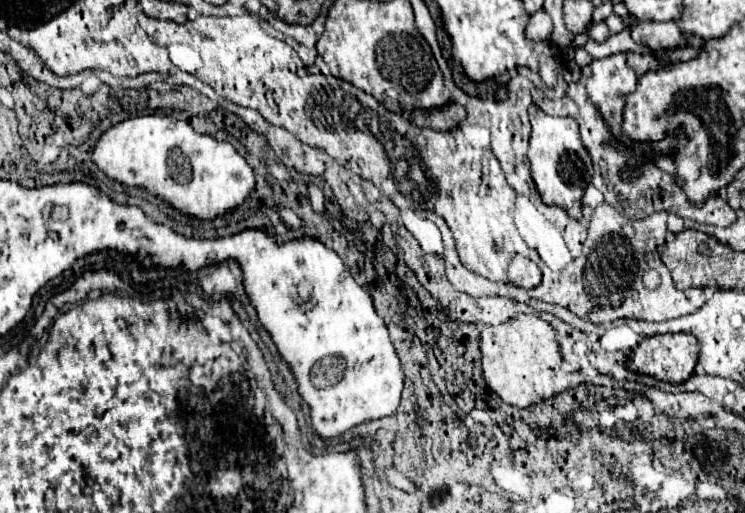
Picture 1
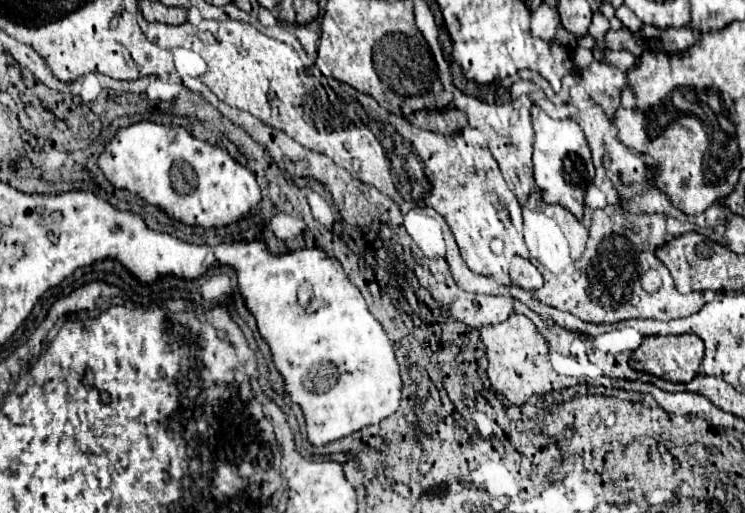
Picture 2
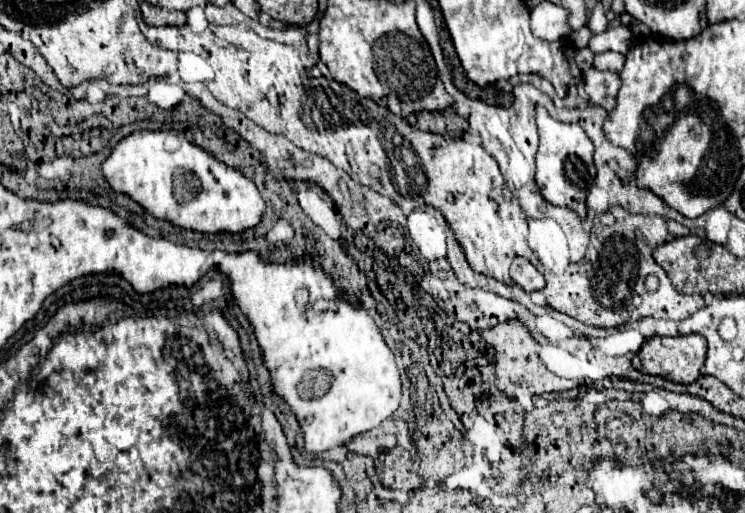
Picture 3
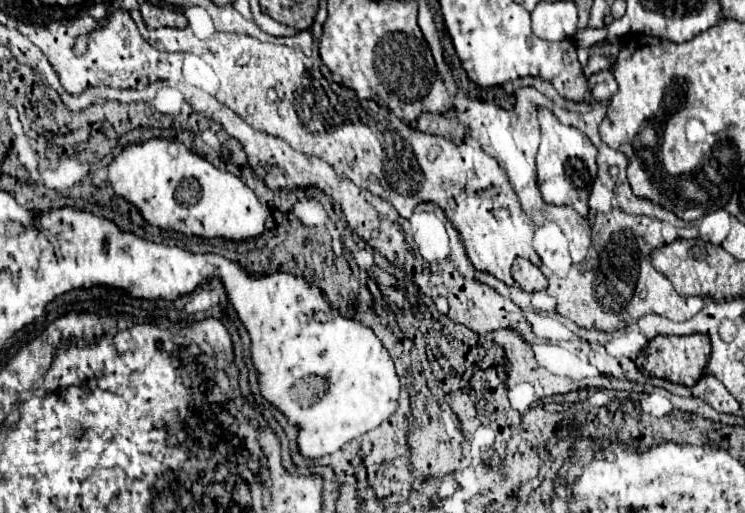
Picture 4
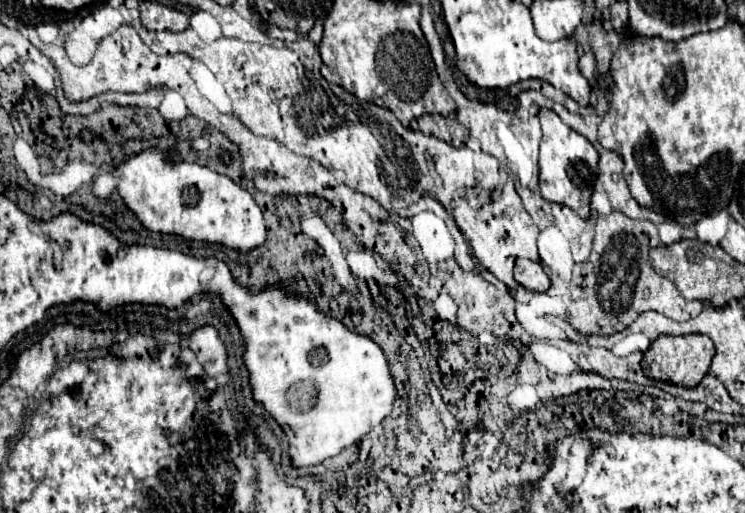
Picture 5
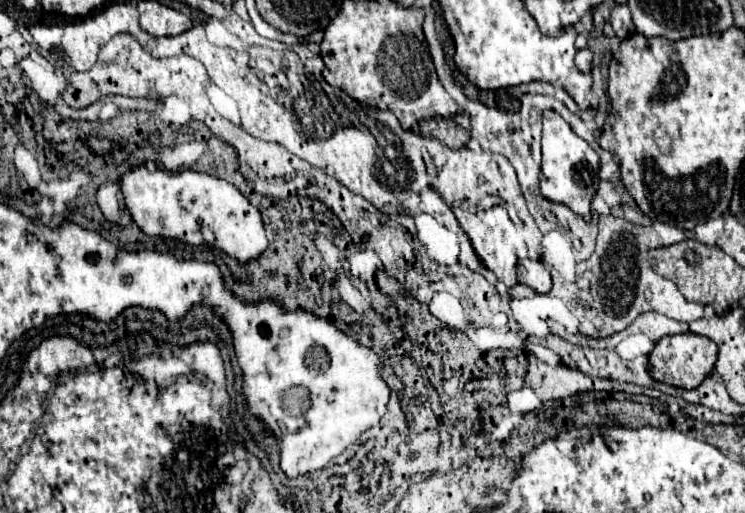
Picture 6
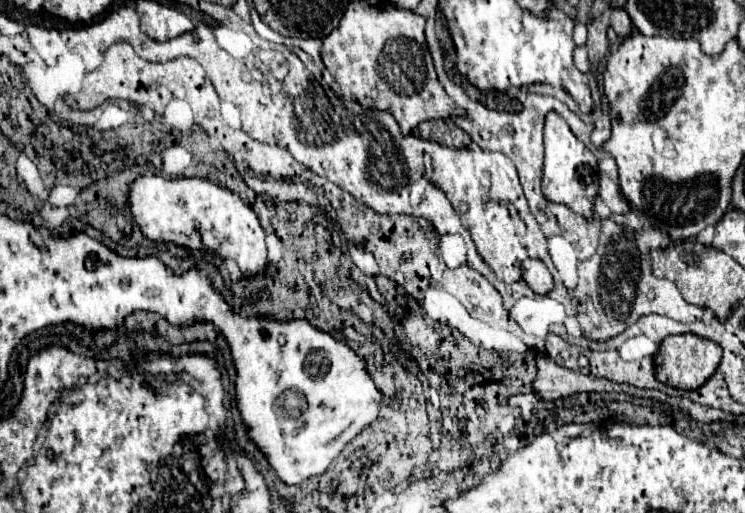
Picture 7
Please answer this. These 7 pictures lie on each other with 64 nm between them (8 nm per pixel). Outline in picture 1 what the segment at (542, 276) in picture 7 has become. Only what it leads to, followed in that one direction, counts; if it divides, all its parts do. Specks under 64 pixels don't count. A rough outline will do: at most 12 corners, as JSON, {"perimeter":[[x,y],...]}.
{"perimeter":[[514,256],[508,276],[514,286],[536,288],[540,268],[526,256]]}

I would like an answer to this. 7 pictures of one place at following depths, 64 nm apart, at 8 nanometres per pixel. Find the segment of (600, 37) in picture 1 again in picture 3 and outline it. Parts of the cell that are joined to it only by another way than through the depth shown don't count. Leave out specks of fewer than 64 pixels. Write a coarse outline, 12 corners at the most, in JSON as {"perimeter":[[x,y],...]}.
{"perimeter":[[596,2],[588,28],[600,34],[608,28],[606,10]]}

